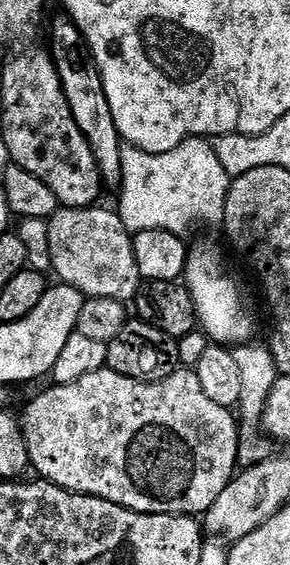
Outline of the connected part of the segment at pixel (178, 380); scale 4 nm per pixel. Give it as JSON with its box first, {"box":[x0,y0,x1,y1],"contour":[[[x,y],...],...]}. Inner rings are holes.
{"box":[23,367,239,515],"contour":[[[185,367],[178,368],[177,372],[172,373],[171,376],[165,377],[162,381],[136,381],[130,377],[119,375],[111,368],[100,369],[91,375],[83,375],[83,379],[79,379],[75,383],[67,383],[66,385],[53,385],[49,387],[46,393],[41,393],[29,406],[25,409],[25,417],[23,416],[23,432],[25,434],[25,445],[29,448],[29,464],[35,470],[38,469],[40,476],[46,481],[50,481],[52,485],[58,485],[60,489],[69,489],[73,493],[85,493],[88,497],[98,497],[99,499],[107,499],[116,505],[122,505],[125,509],[130,509],[136,513],[176,513],[178,515],[201,515],[208,514],[209,509],[215,503],[215,499],[219,499],[219,495],[223,495],[223,491],[228,487],[229,482],[235,476],[235,470],[238,468],[237,463],[237,426],[239,424],[238,418],[234,416],[230,410],[225,409],[219,403],[215,403],[211,399],[207,399],[207,395],[203,391],[203,387],[199,383],[196,372],[185,370]]]}

